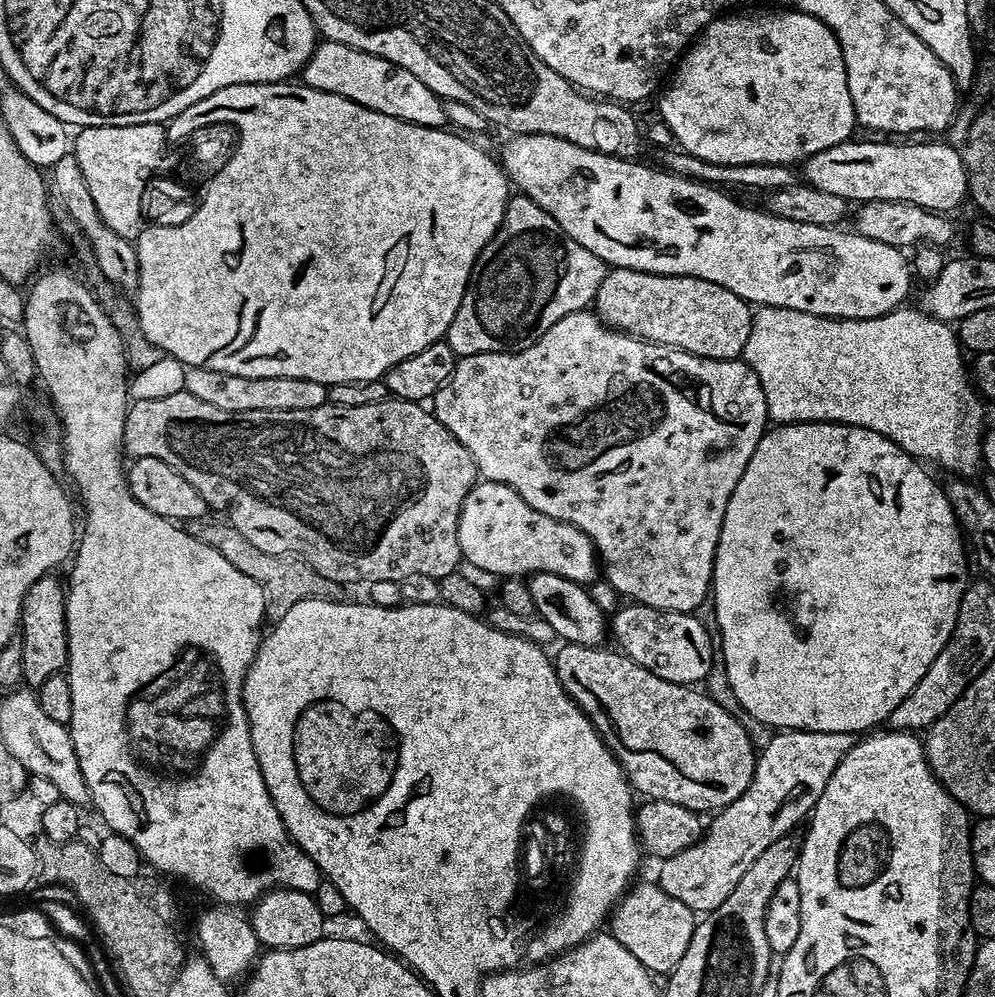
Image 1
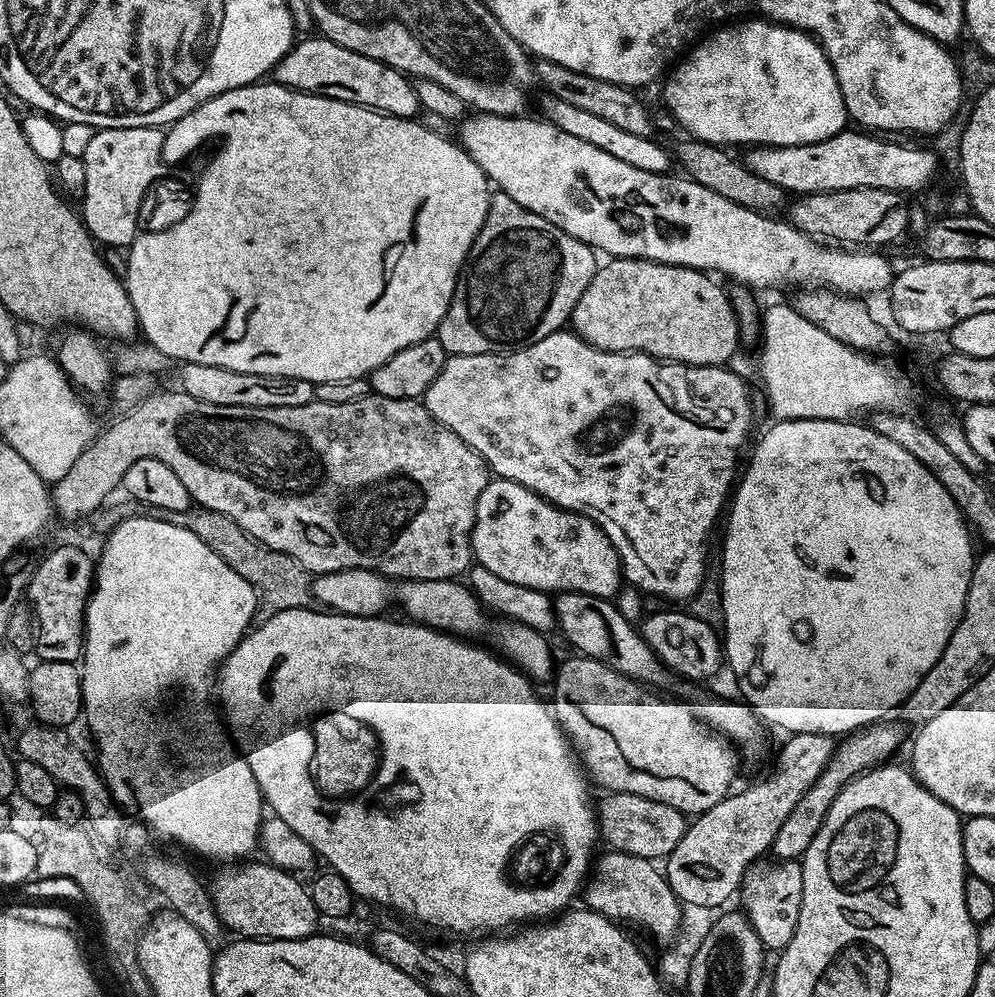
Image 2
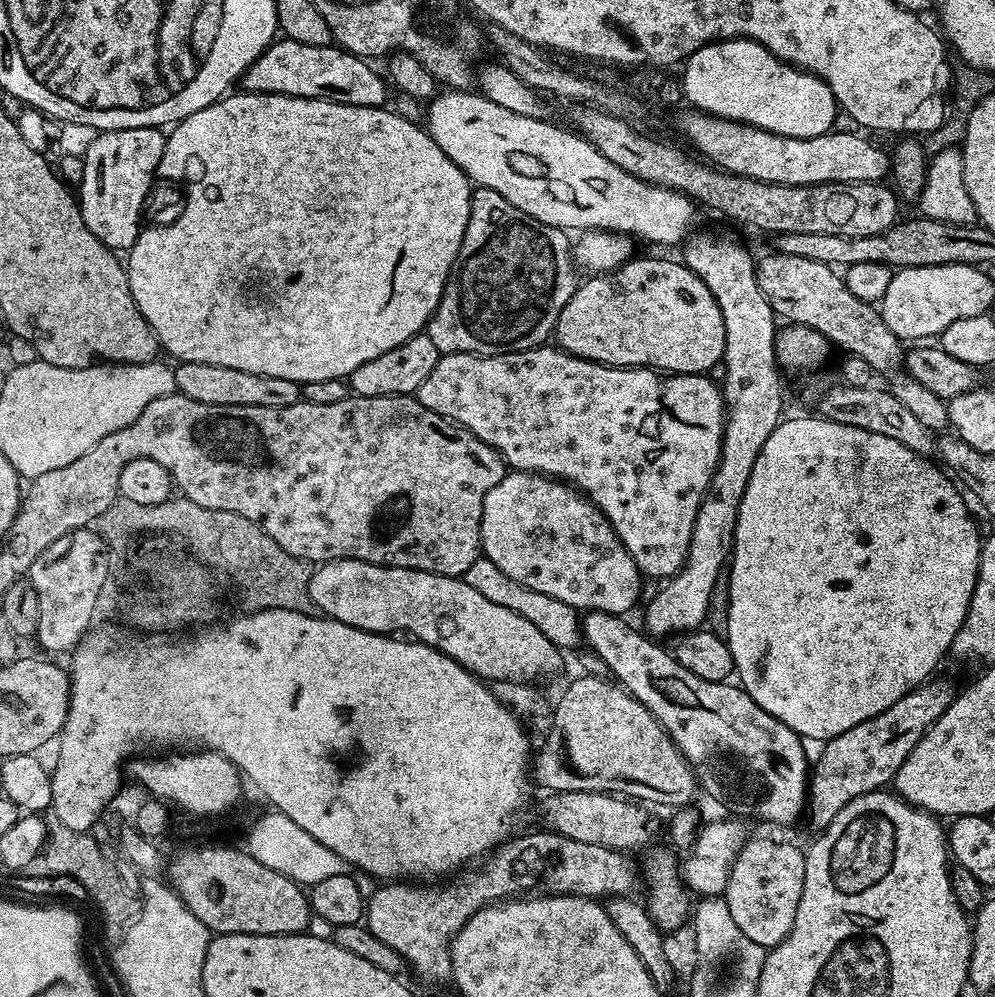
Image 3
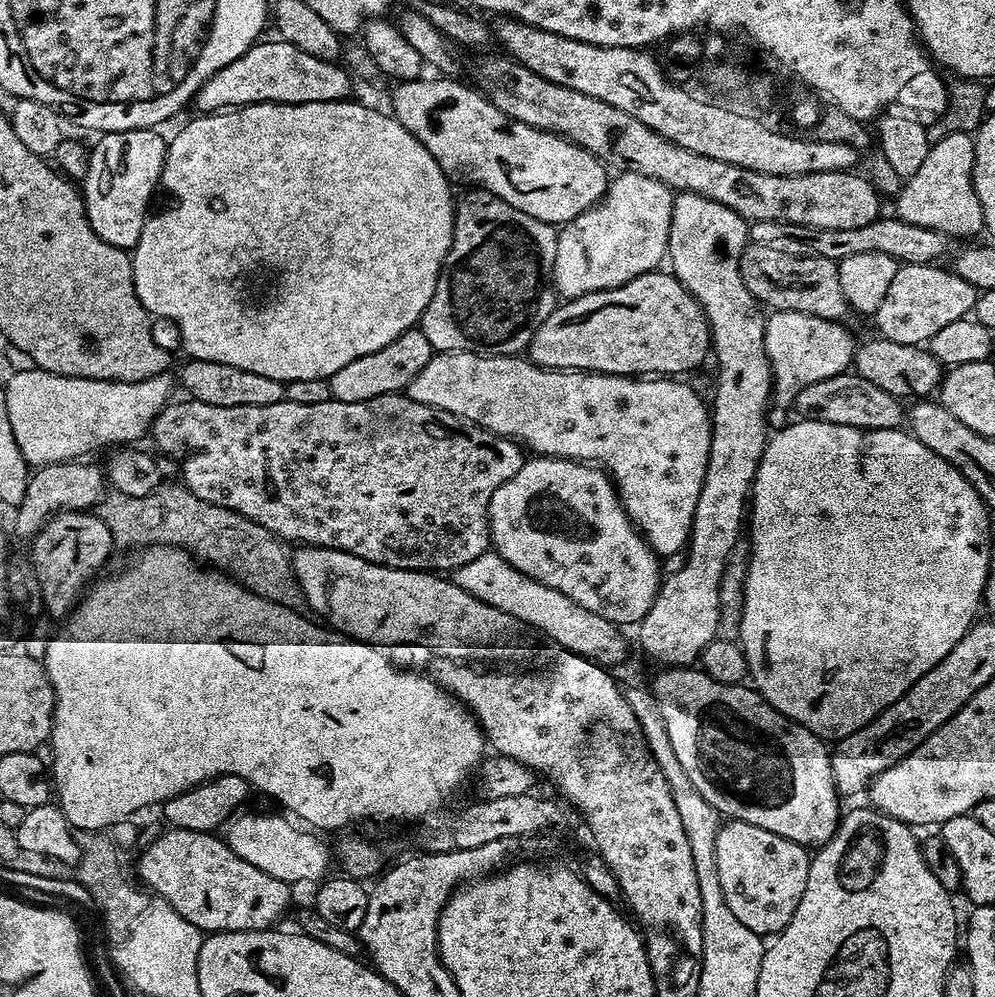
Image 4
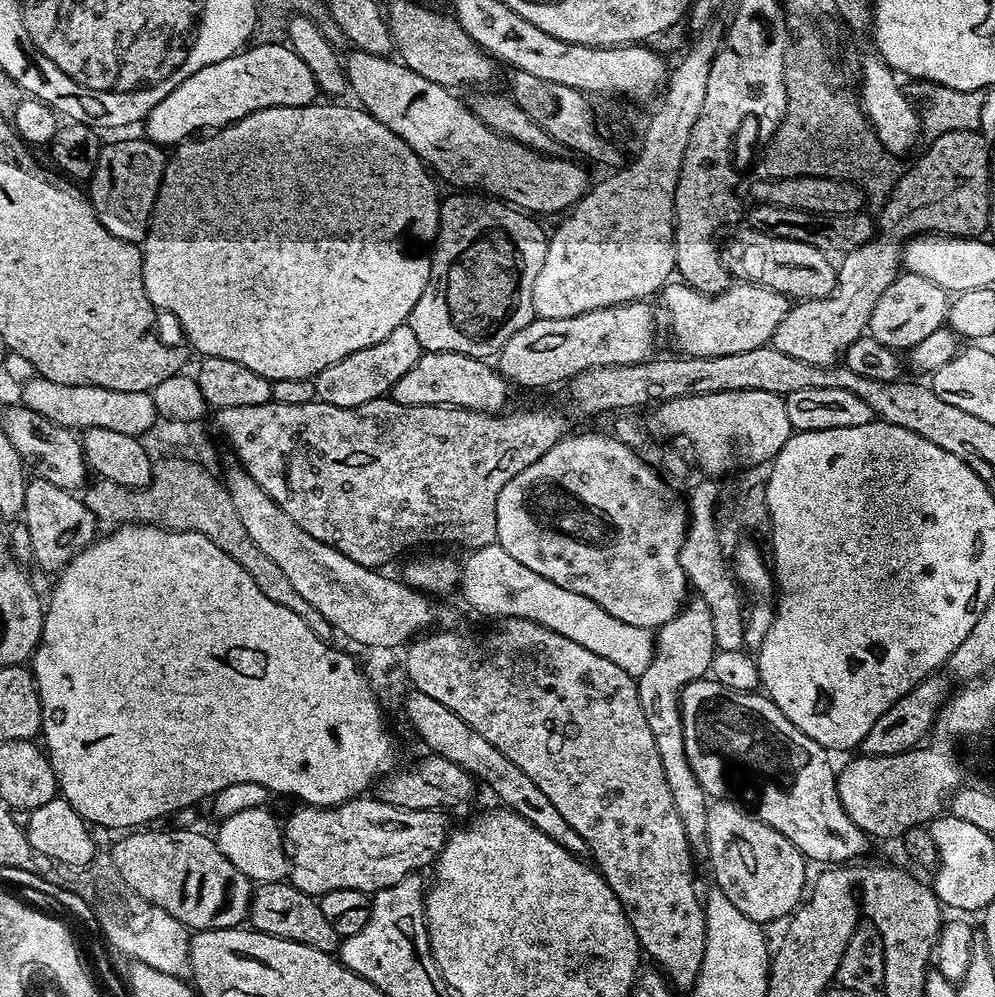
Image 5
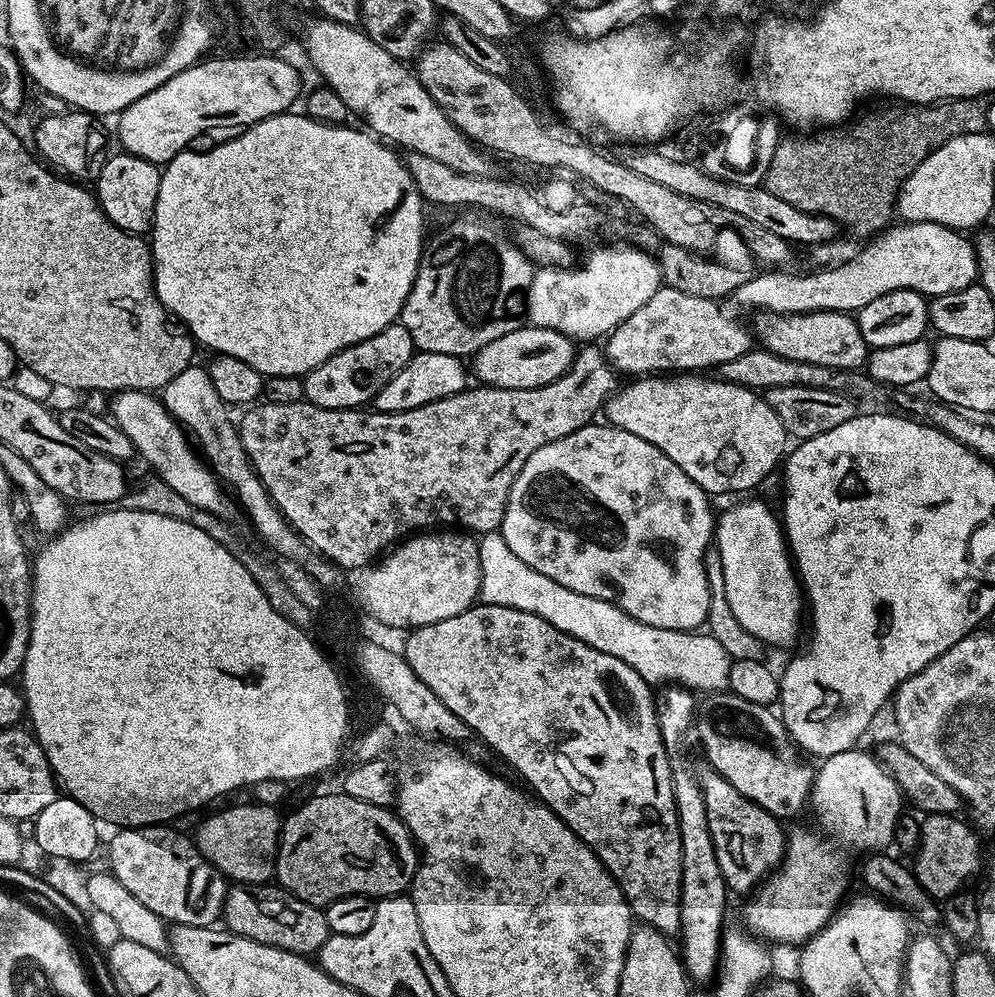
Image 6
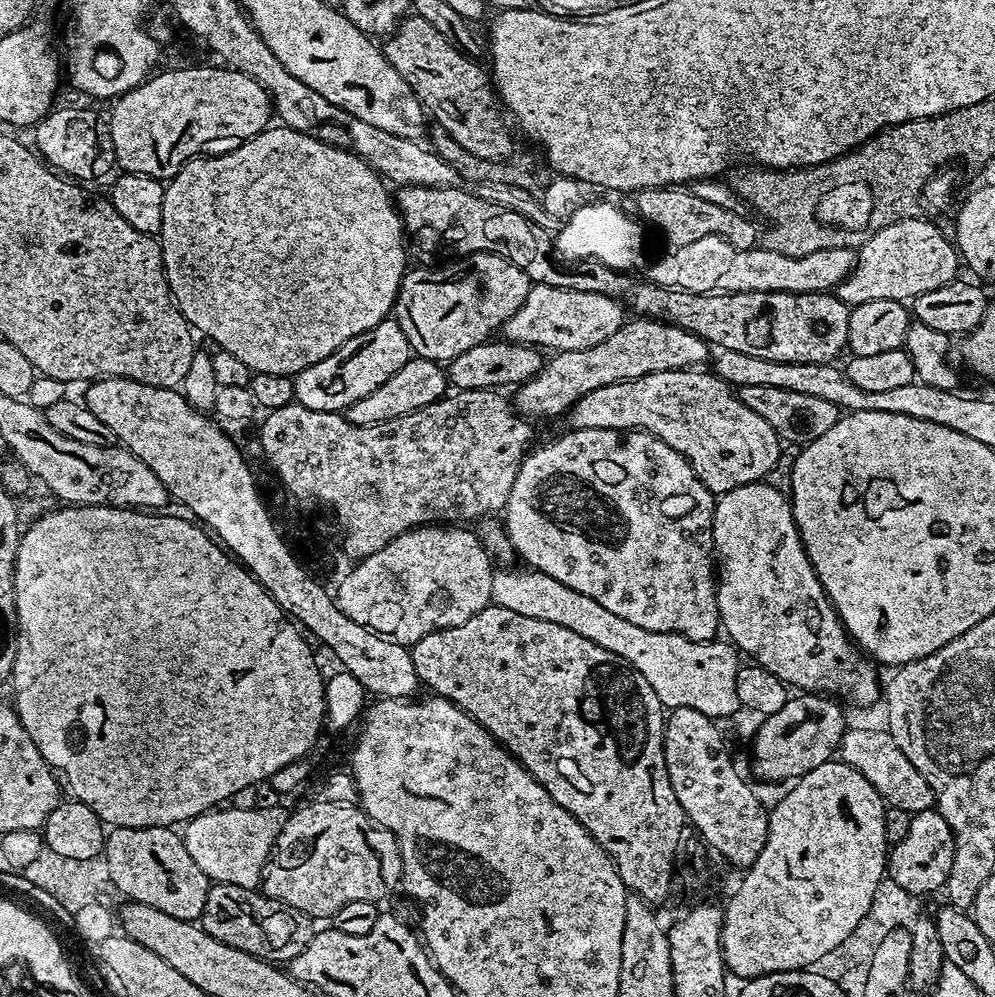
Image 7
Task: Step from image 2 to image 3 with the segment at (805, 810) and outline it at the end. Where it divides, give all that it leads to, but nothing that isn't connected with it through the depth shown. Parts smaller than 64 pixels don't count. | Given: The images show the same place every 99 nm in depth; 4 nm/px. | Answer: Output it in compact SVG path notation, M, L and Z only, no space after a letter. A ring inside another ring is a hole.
M929 679L913 688L882 714L866 722L858 722L858 726L853 728L845 728L842 734L821 747L824 749L817 760L815 757L808 785L806 821L810 827L815 830L828 828L842 806L854 802L854 798L862 794L881 791L895 781L896 772L902 762L906 762L910 750L918 746L928 727L942 718L942 714L958 695L950 681L936 679Z

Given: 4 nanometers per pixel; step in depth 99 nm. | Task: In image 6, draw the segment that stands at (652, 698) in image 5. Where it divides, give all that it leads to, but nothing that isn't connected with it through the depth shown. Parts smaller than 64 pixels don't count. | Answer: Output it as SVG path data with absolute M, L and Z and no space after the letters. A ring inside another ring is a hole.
M668 686L655 697L656 717L663 745L671 762L671 782L674 786L679 836L682 838L682 890L680 891L680 930L682 938L680 957L687 977L691 981L711 981L718 972L720 942L725 931L724 907L728 904L730 889L722 878L718 854L714 854L714 838L710 838L710 822L706 818L705 796L697 773L693 772L685 754L694 726L694 713L698 700L689 689Z

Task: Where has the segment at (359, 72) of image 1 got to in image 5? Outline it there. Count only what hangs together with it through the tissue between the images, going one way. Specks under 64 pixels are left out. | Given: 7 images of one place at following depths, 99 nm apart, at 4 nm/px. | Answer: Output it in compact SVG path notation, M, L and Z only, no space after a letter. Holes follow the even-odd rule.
M287 43L257 44L235 52L230 58L222 58L222 62L204 64L202 70L189 72L185 80L174 86L170 94L148 112L142 128L148 131L145 132L147 139L155 144L176 146L193 134L226 128L258 110L306 106L317 96L318 89L310 68Z

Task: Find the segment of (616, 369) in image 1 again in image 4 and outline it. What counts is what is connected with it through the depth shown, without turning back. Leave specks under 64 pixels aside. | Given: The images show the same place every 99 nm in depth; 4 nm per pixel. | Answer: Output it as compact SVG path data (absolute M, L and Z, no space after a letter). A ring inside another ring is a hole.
M437 352L422 366L418 374L408 383L406 395L414 402L422 402L422 406L434 406L438 410L446 410L450 414L476 424L479 428L490 430L499 436L506 436L515 440L529 453L536 456L557 456L563 460L578 460L591 462L602 466L612 478L616 492L620 496L626 514L632 520L637 532L644 541L652 547L657 557L663 558L675 552L682 552L688 542L688 535L692 532L694 522L694 506L698 506L698 494L702 490L702 482L706 478L706 466L710 454L710 438L712 437L712 418L709 405L691 388L683 384L680 378L637 378L634 376L608 376L604 372L563 372L553 368L540 368L523 355L515 356L480 356L476 352Z

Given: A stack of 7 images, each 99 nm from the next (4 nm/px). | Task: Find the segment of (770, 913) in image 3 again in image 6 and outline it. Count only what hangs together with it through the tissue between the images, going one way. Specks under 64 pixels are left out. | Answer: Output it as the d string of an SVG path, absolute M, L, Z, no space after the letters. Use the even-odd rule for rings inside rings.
M704 770L698 777L705 796L710 838L714 838L714 854L718 854L718 866L722 866L722 878L733 893L751 893L780 867L784 858L786 832L780 829L781 821L753 800L738 794L717 772Z

